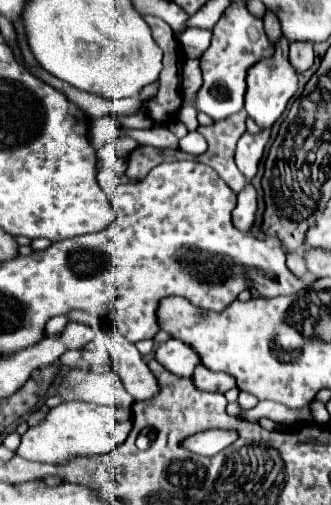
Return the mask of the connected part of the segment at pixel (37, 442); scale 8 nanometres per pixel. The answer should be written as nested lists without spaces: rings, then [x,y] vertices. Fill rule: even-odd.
[[[62,403],[50,409],[42,423],[30,427],[22,435],[22,443],[16,453],[30,461],[62,464],[78,455],[91,456],[109,453],[113,445],[120,445],[128,437],[130,429],[132,429],[130,409],[100,407],[92,403]]]

